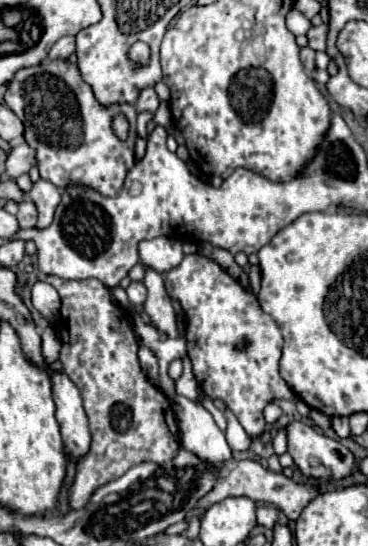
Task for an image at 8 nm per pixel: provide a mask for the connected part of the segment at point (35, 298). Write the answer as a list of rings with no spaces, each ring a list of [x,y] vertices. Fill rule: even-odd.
[[[36,281],[31,288],[31,301],[44,319],[48,319],[51,324],[58,324],[61,300],[58,291],[50,283]]]

